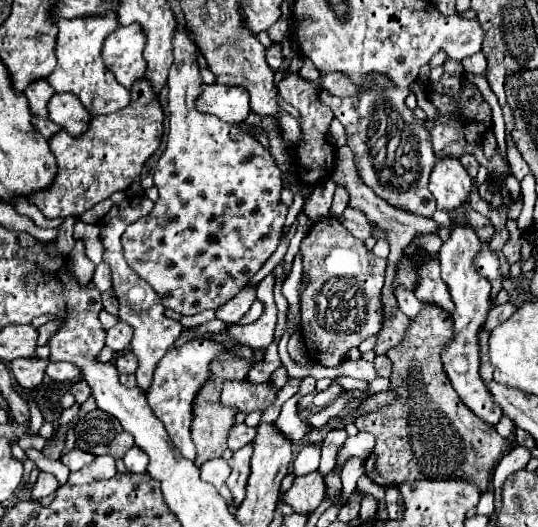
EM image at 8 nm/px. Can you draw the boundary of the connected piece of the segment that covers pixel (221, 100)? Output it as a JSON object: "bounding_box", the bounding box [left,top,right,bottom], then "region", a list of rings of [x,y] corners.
{"bounding_box":[196,84,250,124],"region":[[[214,84],[202,86],[204,92],[196,100],[196,108],[204,114],[212,114],[222,118],[228,124],[240,124],[248,118],[250,112],[250,100],[246,90],[240,86],[222,86]]]}

